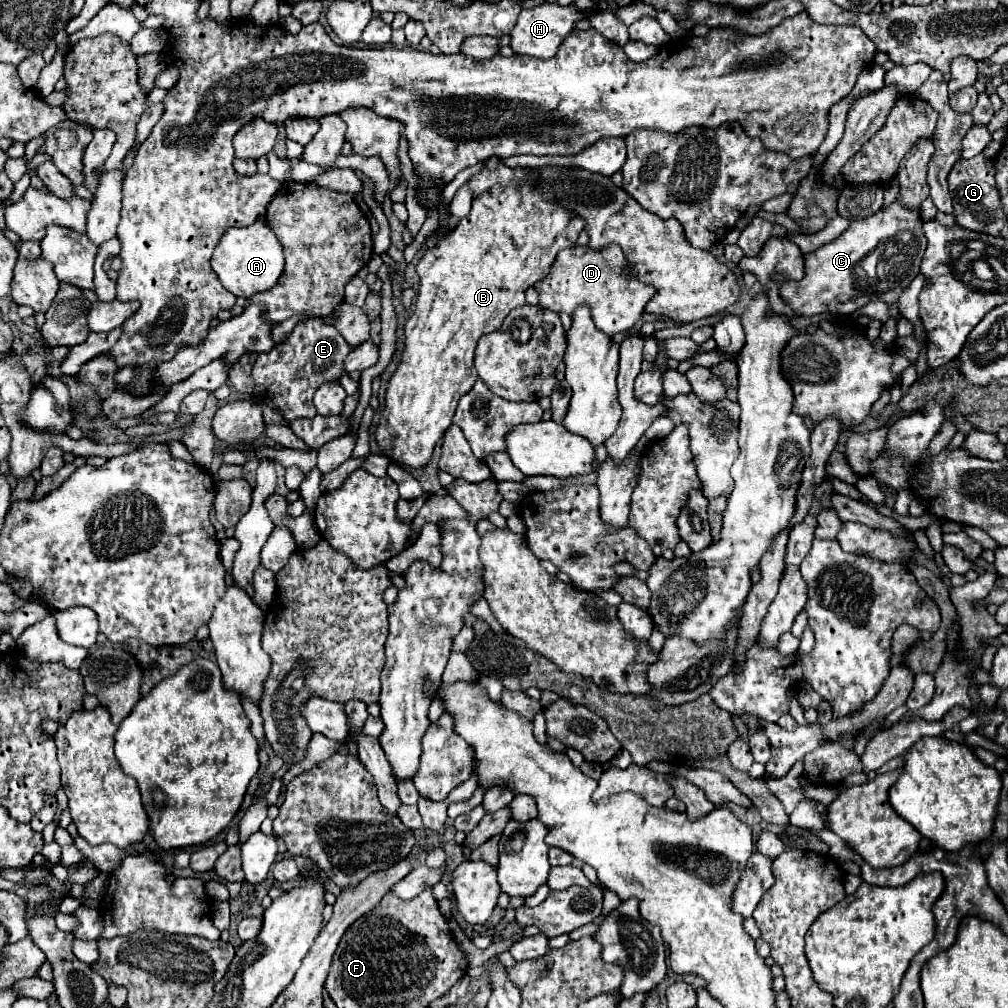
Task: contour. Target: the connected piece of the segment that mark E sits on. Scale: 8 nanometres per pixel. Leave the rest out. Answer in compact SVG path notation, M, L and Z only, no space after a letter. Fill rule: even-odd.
M318 317L302 321L294 327L284 343L276 345L270 353L258 355L252 369L252 377L256 381L254 399L260 405L268 405L280 411L288 421L312 419L316 415L316 407L312 405L314 391L324 383L340 381L340 377L346 373L344 359L350 351L350 345L346 345L336 327L326 325Z

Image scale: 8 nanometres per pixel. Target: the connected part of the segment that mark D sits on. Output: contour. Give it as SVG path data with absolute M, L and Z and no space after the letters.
M616 243L604 249L592 249L588 245L564 249L552 263L552 271L538 285L534 285L540 297L540 305L554 309L556 313L564 311L568 315L572 315L578 305L590 305L592 319L600 331L606 335L628 331L636 321L642 319L644 307L656 289L634 277L626 263L628 259Z

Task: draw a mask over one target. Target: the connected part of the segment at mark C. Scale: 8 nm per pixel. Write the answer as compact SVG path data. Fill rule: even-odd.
M894 201L890 207L884 207L866 219L852 221L850 227L834 241L808 253L804 279L786 281L780 287L780 297L802 317L812 317L818 313L852 315L870 301L886 303L886 293L888 305L898 305L900 293L920 273L924 249L926 237L922 231L920 209L908 209L900 205L900 201ZM874 249L878 249L878 271L876 275L868 275L862 267L862 259Z

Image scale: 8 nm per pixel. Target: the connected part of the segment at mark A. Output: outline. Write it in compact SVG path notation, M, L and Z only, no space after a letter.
M256 221L250 227L232 227L224 233L212 255L212 269L230 293L246 299L254 293L268 291L278 283L284 271L284 247L264 221Z

